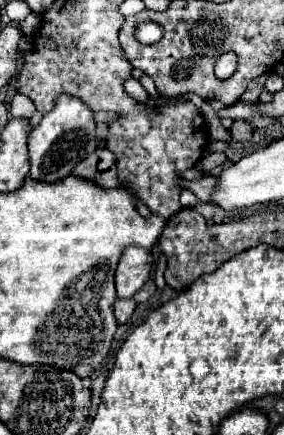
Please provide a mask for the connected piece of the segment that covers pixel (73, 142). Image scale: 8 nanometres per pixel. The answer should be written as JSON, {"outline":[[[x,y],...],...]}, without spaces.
{"outline":[[[60,94],[54,102],[54,108],[44,114],[38,126],[32,128],[28,136],[30,148],[30,176],[42,182],[56,182],[72,172],[72,168],[86,158],[86,154],[94,152],[98,146],[96,138],[96,120],[94,112],[78,98],[70,94]]]}

